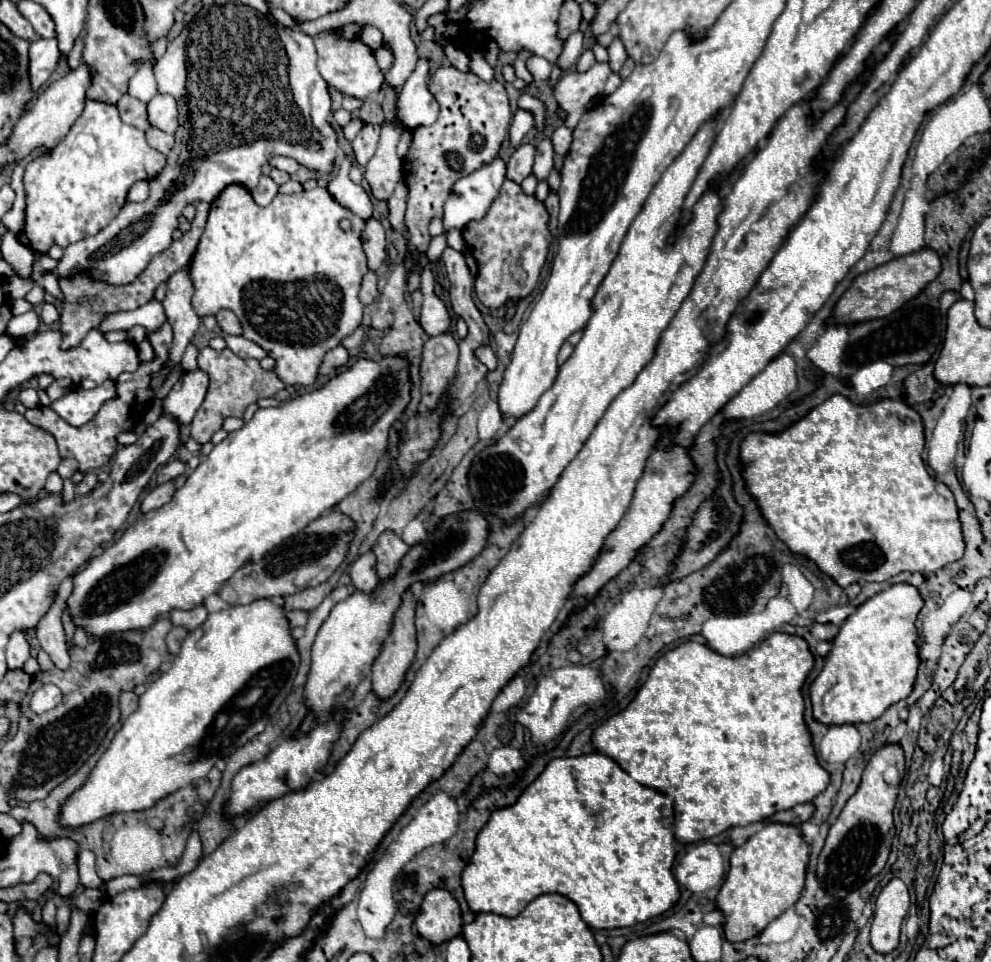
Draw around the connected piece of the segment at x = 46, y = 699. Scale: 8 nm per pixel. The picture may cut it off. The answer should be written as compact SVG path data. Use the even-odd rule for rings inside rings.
M43 685L43 687L39 687L39 689L33 693L33 697L31 697L31 709L33 709L35 713L51 711L53 707L57 707L57 705L61 703L61 699L63 699L63 695L61 695L61 691L59 691L57 687L53 687L53 685Z

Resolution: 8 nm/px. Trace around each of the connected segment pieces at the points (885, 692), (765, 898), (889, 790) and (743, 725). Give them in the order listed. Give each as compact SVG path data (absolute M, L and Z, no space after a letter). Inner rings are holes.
M899 583L873 595L855 609L831 641L825 667L809 685L815 721L823 725L869 723L913 691L919 669L915 619L921 607L923 599L917 589Z
M769 823L761 831L757 831L753 837L749 837L743 845L735 847L731 853L731 867L725 877L725 883L721 885L715 903L717 909L725 915L723 933L725 939L731 943L747 941L757 937L773 919L777 919L781 913L785 913L789 907L793 907L803 891L805 883L805 867L809 859L809 847L805 841L801 841L801 831L795 825L781 825L781 823Z
M885 745L869 759L859 789L853 797L849 797L839 819L831 825L825 845L819 853L815 875L827 895L843 899L849 895L849 891L859 889L865 881L875 877L885 867L891 851L891 841L895 837L891 811L903 773L905 759L899 745Z
M771 633L739 657L725 657L707 645L685 641L657 659L635 699L599 725L591 743L597 753L611 757L643 787L673 797L673 833L679 843L699 843L729 827L763 821L777 811L809 803L829 785L829 773L817 765L809 745L811 735L803 725L801 687L813 665L805 639L785 633Z

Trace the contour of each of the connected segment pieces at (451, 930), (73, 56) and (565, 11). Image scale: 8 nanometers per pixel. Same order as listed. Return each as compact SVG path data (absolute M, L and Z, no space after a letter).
M431 889L415 915L415 927L431 943L449 941L463 931L461 911L455 897L445 889Z
M77 37L75 47L73 47L73 49L69 51L69 55L67 55L67 65L69 65L69 69L77 69L77 67L81 65L81 53L83 53L83 39Z
M575 1L563 3L557 25L559 25L557 37L563 39L563 41L565 41L571 33L575 33L575 31L579 29L579 25L581 25L581 9L579 9L579 5L577 5Z

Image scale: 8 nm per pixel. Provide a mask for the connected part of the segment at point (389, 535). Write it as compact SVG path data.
M383 531L373 545L373 551L377 555L377 575L379 579L387 579L395 573L397 561L401 561L401 557L409 551L409 545L403 543L393 531Z

